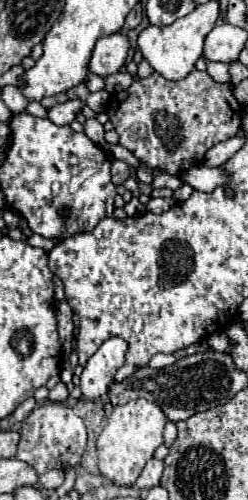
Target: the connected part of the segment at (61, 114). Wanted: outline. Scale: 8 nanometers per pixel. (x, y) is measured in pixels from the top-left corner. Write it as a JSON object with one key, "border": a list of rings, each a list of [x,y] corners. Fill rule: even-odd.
{"border":[[[68,99],[66,103],[60,103],[48,109],[48,119],[54,125],[70,125],[76,119],[76,113],[80,113],[82,105],[84,103],[80,99]]]}

